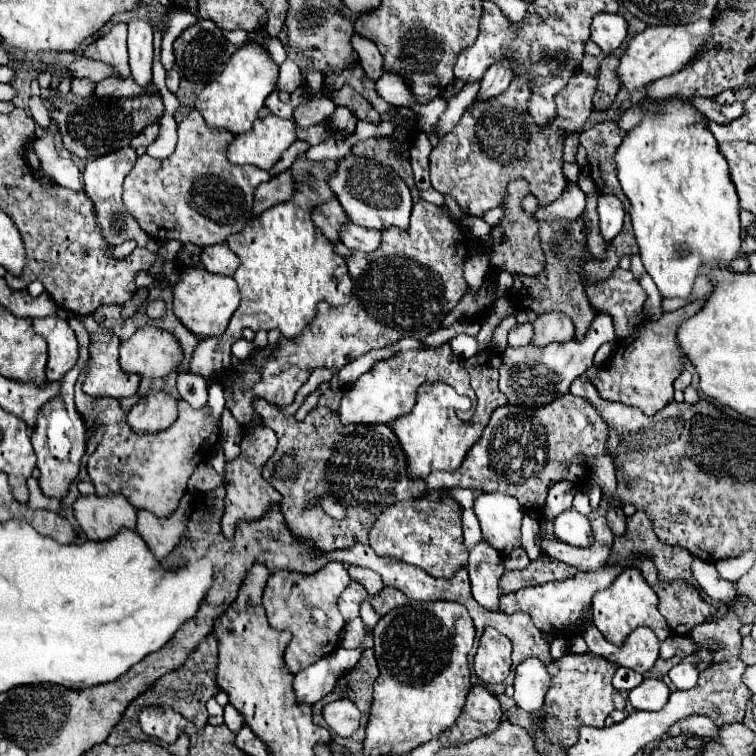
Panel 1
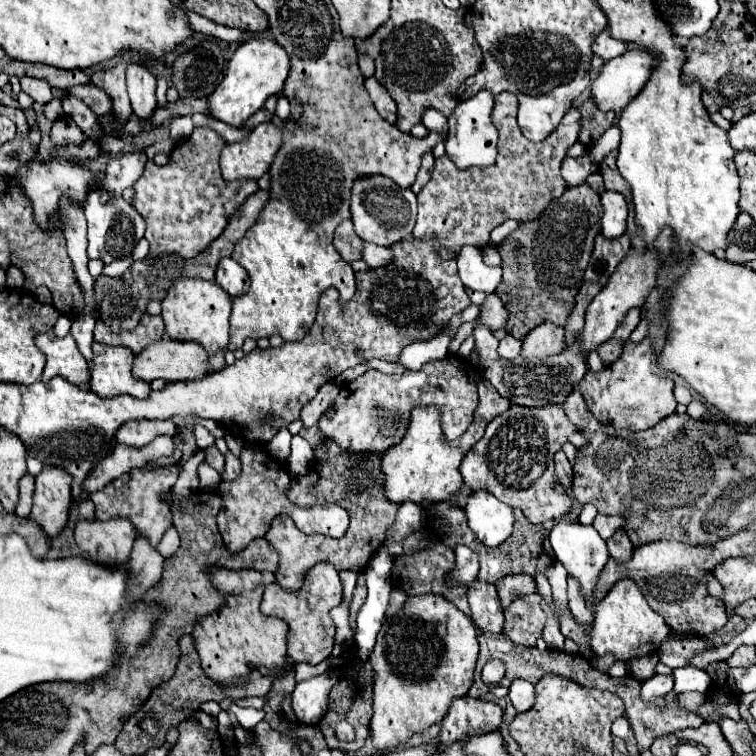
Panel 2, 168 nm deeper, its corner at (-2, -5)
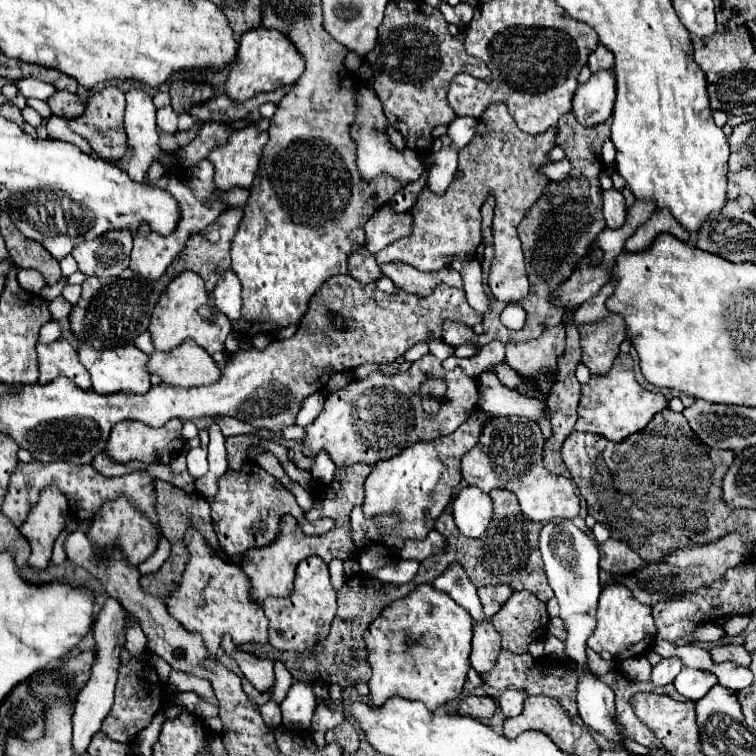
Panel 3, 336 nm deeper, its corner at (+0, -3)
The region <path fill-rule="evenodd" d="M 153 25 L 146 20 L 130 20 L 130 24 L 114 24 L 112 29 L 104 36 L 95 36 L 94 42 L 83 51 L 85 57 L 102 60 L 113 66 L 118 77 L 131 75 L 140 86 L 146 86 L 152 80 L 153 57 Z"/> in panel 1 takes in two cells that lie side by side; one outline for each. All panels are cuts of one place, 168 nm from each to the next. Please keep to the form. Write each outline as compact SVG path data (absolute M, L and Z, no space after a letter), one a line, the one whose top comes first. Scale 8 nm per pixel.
M130 20L127 26L127 47L131 76L140 86L152 80L153 25L146 20Z
M114 24L104 36L95 36L94 42L87 46L83 54L85 57L110 64L118 77L131 75L127 47L127 24Z

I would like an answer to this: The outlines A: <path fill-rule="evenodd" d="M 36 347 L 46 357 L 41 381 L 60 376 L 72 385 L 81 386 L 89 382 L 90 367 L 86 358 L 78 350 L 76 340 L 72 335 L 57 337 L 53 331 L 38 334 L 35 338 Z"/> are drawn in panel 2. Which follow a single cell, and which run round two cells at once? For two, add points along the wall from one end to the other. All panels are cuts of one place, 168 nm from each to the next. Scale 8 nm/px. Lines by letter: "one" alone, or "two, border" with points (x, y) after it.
A: one

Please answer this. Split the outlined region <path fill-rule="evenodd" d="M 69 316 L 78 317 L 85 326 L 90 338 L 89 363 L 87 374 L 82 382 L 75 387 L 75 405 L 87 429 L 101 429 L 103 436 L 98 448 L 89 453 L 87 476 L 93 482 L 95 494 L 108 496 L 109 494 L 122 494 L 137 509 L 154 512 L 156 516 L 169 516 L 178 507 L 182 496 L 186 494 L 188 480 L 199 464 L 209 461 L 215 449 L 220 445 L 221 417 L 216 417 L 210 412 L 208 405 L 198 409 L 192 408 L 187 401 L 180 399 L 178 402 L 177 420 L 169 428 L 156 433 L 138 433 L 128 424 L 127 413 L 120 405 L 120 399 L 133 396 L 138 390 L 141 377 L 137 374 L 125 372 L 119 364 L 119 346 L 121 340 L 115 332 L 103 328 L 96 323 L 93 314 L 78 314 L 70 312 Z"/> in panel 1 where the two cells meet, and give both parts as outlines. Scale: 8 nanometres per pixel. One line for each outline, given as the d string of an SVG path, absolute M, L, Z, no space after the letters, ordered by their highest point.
M70 312L69 316L78 317L82 325L85 326L90 338L89 345L89 363L87 365L87 374L79 386L83 394L96 399L118 399L133 396L138 390L141 377L137 374L125 372L119 364L119 346L121 340L115 332L103 328L96 323L93 314L78 314Z
M78 385L75 387L75 405L87 429L101 429L103 436L98 448L89 453L87 476L93 482L95 494L108 496L109 494L122 494L137 509L154 512L156 516L169 516L178 507L182 496L186 494L188 480L199 464L209 461L215 449L220 445L221 417L210 412L208 405L198 409L192 408L187 401L178 402L177 420L169 428L156 433L138 433L128 424L127 413L120 405L118 399L96 399L83 394Z

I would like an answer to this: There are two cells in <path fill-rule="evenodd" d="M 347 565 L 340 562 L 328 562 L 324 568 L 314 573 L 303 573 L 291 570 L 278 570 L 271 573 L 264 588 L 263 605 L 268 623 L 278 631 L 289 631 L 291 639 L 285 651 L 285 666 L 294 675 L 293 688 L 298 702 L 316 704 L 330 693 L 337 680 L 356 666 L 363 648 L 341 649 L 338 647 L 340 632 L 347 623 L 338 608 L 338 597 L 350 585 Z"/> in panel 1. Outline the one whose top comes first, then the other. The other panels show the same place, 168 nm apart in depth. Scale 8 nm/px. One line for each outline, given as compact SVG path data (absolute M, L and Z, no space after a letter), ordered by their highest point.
M336 561L328 562L324 568L314 573L291 570L271 573L264 588L263 605L270 626L291 633L285 651L285 666L289 673L296 675L304 667L339 649L340 632L347 623L340 613L337 601L350 581L347 565Z
M363 648L336 649L294 675L293 688L298 702L316 704L330 693L337 680L356 666Z

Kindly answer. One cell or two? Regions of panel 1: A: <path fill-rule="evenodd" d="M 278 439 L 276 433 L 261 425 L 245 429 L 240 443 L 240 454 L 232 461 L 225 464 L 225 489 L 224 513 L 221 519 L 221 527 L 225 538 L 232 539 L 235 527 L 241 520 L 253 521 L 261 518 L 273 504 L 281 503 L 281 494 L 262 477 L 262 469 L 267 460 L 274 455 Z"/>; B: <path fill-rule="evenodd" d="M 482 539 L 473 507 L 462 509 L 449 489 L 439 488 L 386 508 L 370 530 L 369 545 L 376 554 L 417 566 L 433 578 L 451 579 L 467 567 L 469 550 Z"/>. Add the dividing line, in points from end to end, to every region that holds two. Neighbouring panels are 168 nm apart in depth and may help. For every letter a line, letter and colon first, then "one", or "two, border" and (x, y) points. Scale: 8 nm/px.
A: one
B: two, border (463, 509), (460, 519), (461, 528), (463, 543), (468, 550)

